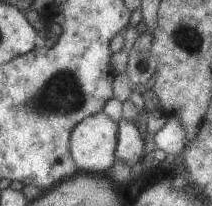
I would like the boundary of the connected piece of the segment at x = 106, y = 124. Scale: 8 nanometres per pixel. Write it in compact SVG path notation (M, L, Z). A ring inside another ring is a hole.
M101 111L81 120L70 137L70 152L78 169L103 173L116 161L119 124Z

